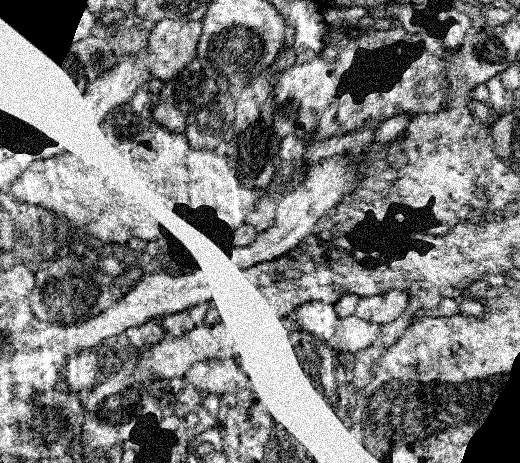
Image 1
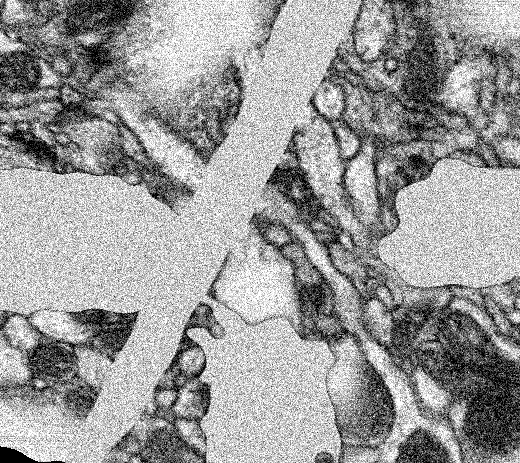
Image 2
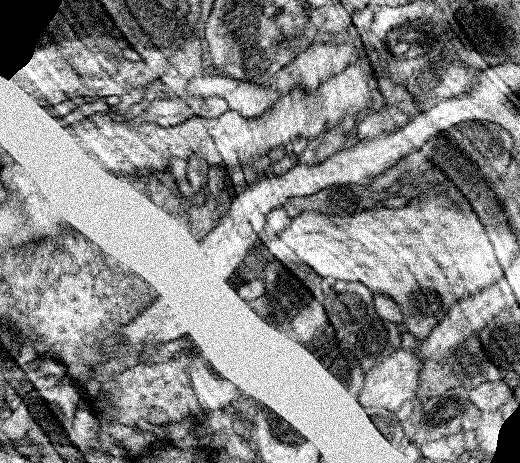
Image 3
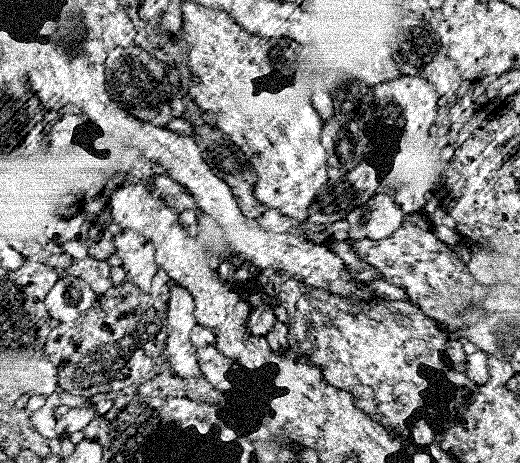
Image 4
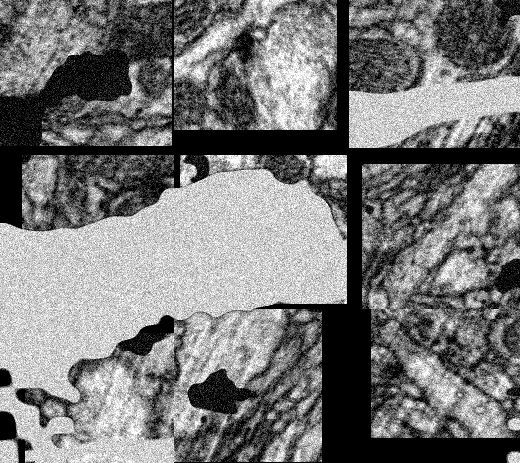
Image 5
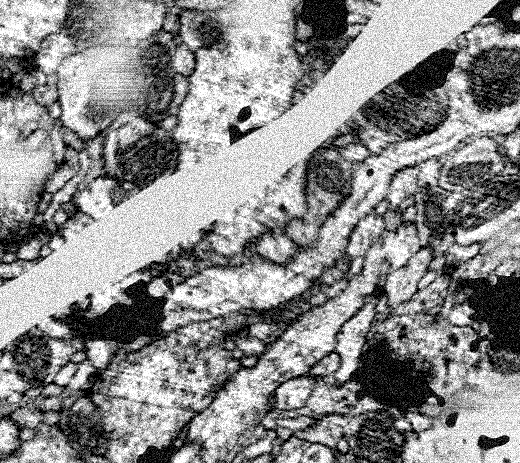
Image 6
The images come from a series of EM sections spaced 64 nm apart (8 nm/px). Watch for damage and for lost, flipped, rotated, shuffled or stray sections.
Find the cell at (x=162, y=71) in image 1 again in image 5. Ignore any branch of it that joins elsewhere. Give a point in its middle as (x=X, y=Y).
(x=336, y=162)

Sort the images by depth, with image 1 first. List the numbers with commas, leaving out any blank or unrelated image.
1, 4, 3, 6, 2, 5

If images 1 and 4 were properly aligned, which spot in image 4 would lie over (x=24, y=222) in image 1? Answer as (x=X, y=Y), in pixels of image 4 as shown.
(x=164, y=22)

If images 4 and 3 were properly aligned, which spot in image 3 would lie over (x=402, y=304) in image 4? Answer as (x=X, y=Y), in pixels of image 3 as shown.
(x=113, y=357)

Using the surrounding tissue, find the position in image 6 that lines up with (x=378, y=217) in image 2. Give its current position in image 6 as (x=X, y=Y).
(x=376, y=305)

